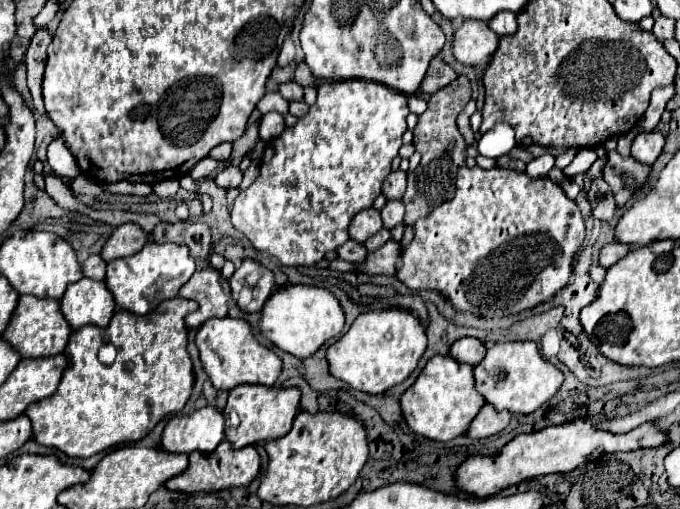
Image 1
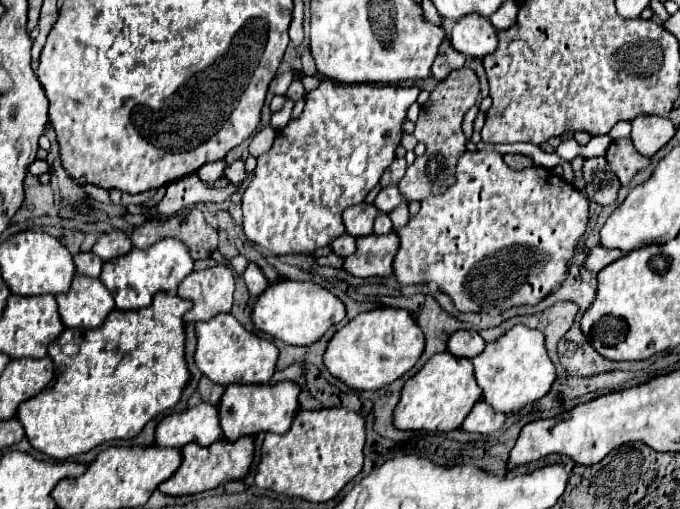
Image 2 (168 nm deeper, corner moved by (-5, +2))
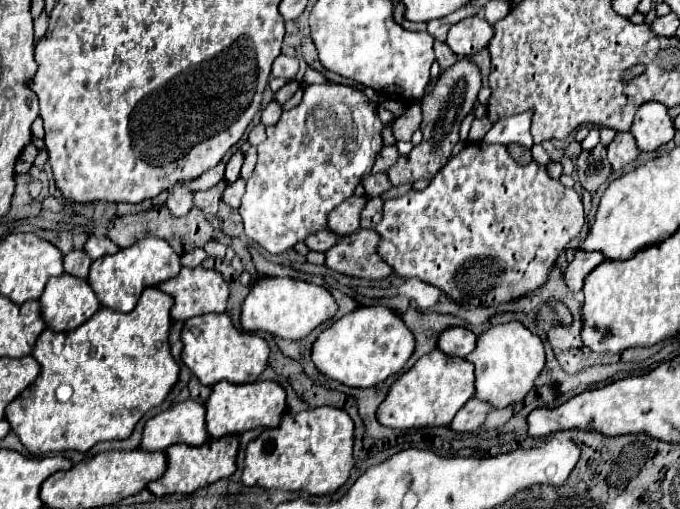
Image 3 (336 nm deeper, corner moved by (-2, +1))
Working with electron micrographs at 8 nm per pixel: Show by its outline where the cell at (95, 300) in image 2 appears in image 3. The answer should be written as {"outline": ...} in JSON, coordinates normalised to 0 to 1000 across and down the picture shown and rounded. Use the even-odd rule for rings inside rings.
{"outline":[[[93,536],[72,552],[66,576],[57,583],[57,603],[75,650],[104,650],[128,631],[149,599],[125,548]]]}

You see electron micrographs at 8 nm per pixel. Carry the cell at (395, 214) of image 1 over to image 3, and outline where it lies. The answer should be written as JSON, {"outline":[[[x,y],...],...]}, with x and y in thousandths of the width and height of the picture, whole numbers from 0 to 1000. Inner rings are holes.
{"outline":[[[543,340],[543,344],[534,348],[531,363],[537,367],[540,387],[557,387],[560,379],[566,379],[575,367],[575,360],[569,352],[569,340],[554,340],[554,344]]]}

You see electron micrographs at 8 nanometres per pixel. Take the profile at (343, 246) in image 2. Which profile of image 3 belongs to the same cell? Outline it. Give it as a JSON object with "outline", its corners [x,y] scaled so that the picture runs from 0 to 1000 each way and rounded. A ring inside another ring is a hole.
{"outline":[[[472,450],[466,458],[457,458],[451,462],[449,470],[449,481],[457,489],[457,493],[481,493],[487,481],[493,481],[499,466],[493,458],[487,458],[484,450]]]}

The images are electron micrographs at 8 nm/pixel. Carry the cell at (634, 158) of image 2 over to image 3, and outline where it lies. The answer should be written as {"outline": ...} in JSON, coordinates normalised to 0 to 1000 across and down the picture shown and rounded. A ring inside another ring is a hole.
{"outline":[[[907,257],[904,273],[893,285],[893,308],[901,332],[919,332],[931,324],[937,305],[940,305],[940,293],[925,257]]]}

